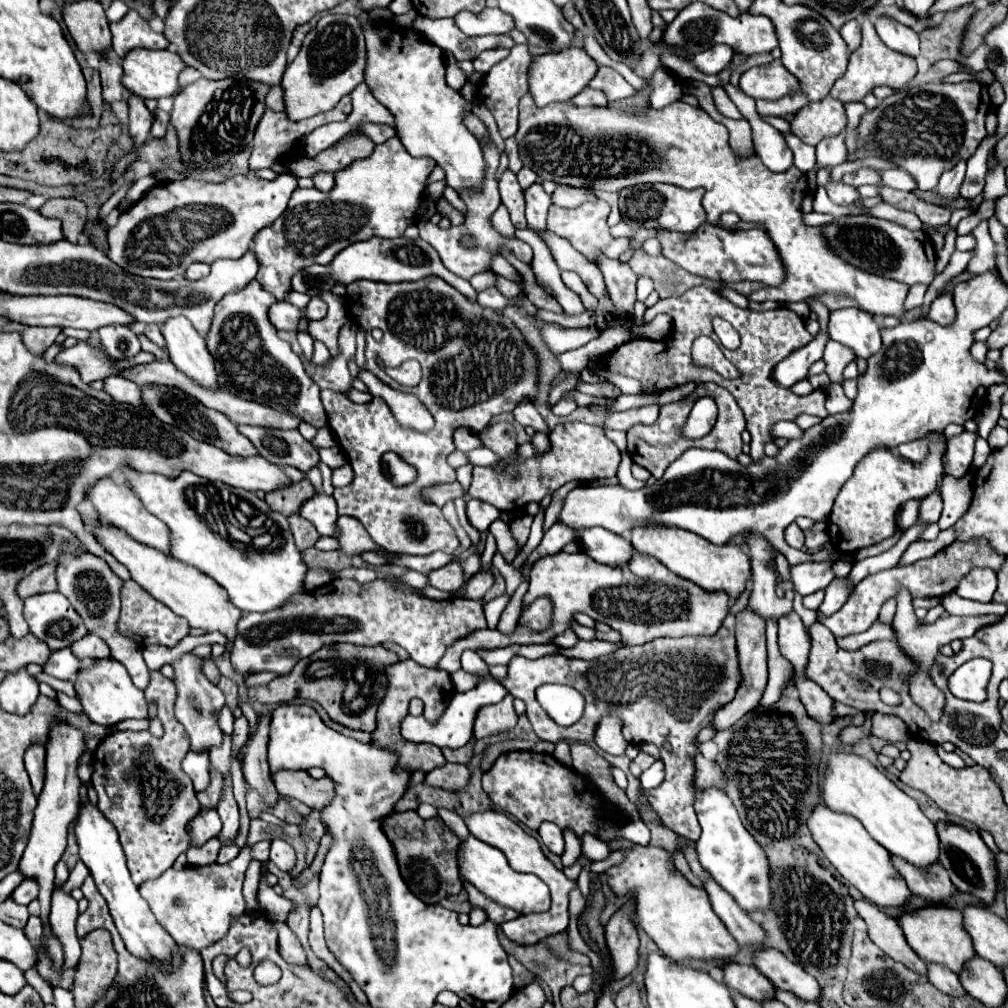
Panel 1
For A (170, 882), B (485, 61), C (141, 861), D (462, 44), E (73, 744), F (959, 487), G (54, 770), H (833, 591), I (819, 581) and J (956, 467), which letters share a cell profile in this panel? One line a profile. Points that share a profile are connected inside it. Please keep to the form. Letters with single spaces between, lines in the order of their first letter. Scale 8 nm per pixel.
A
B
C
D
E G
F
H
I
J

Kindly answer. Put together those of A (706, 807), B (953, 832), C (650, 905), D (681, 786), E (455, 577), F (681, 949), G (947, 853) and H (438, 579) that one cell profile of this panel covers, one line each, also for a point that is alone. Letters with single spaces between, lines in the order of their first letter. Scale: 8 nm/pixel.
A
B G
C F
D
E H

